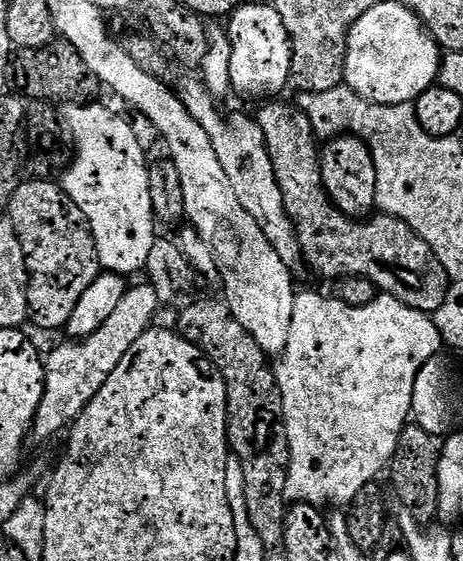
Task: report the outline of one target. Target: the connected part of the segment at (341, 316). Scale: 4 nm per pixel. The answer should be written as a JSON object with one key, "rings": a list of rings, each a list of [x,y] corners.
{"rings":[[[299,291],[294,297],[294,309],[292,310],[292,330],[288,334],[286,348],[282,351],[280,363],[277,365],[276,375],[278,389],[282,392],[284,402],[284,422],[286,433],[290,443],[290,473],[286,483],[286,499],[290,502],[305,502],[326,506],[329,500],[335,500],[338,504],[349,505],[354,501],[360,490],[369,483],[377,481],[381,472],[394,459],[394,451],[398,445],[398,439],[403,428],[411,419],[412,390],[416,386],[416,374],[424,366],[424,362],[435,359],[438,351],[443,351],[442,336],[438,327],[427,313],[410,308],[404,302],[397,300],[395,296],[379,294],[368,306],[352,306],[341,298],[329,300],[318,292]]]}

